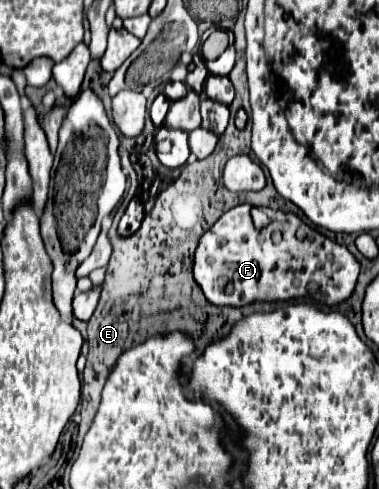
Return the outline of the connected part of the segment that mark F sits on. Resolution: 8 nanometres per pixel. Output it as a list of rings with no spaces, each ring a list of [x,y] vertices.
[[[240,204],[224,212],[196,246],[192,274],[210,304],[246,306],[254,300],[312,298],[334,306],[354,292],[360,264],[346,246],[310,228],[296,214],[270,208],[266,208],[266,214],[274,222],[264,230],[256,230],[250,208],[250,204]]]

